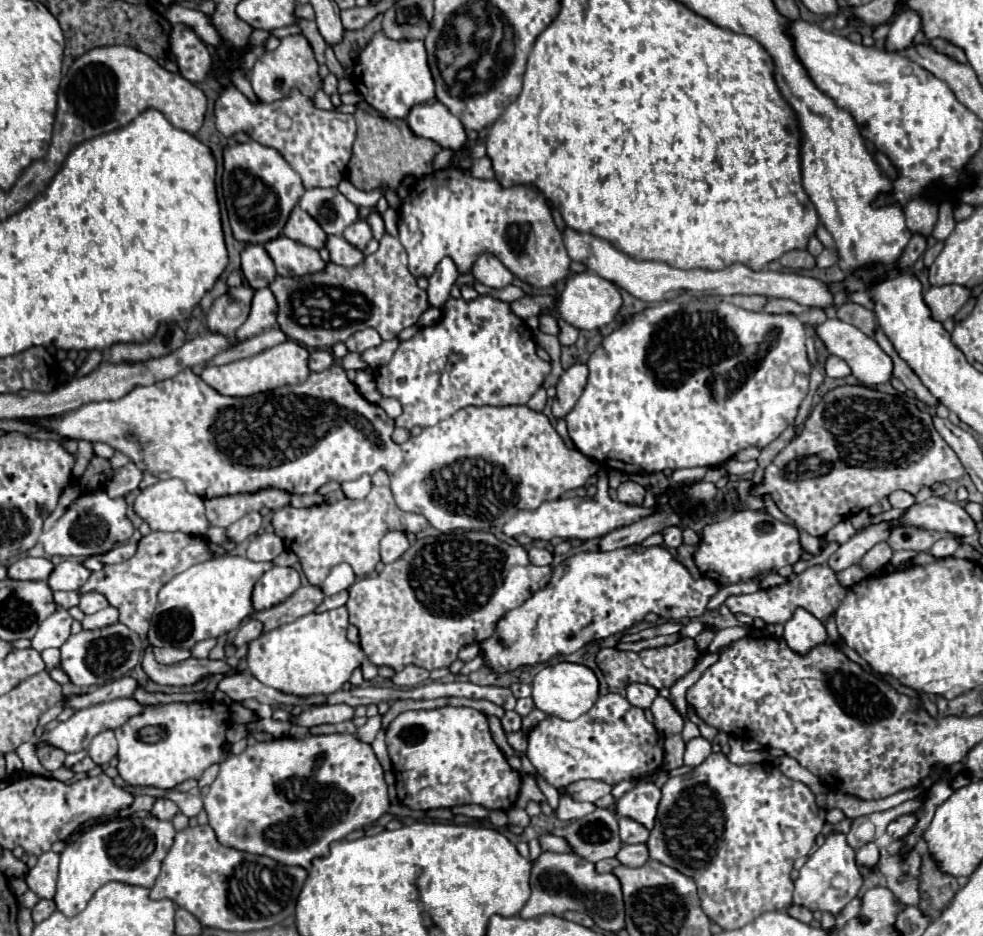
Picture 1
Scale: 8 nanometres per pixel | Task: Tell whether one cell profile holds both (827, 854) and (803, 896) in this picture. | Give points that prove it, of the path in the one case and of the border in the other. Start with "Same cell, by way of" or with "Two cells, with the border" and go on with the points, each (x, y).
Same cell, by way of (835, 856), (829, 865), (819, 887)

